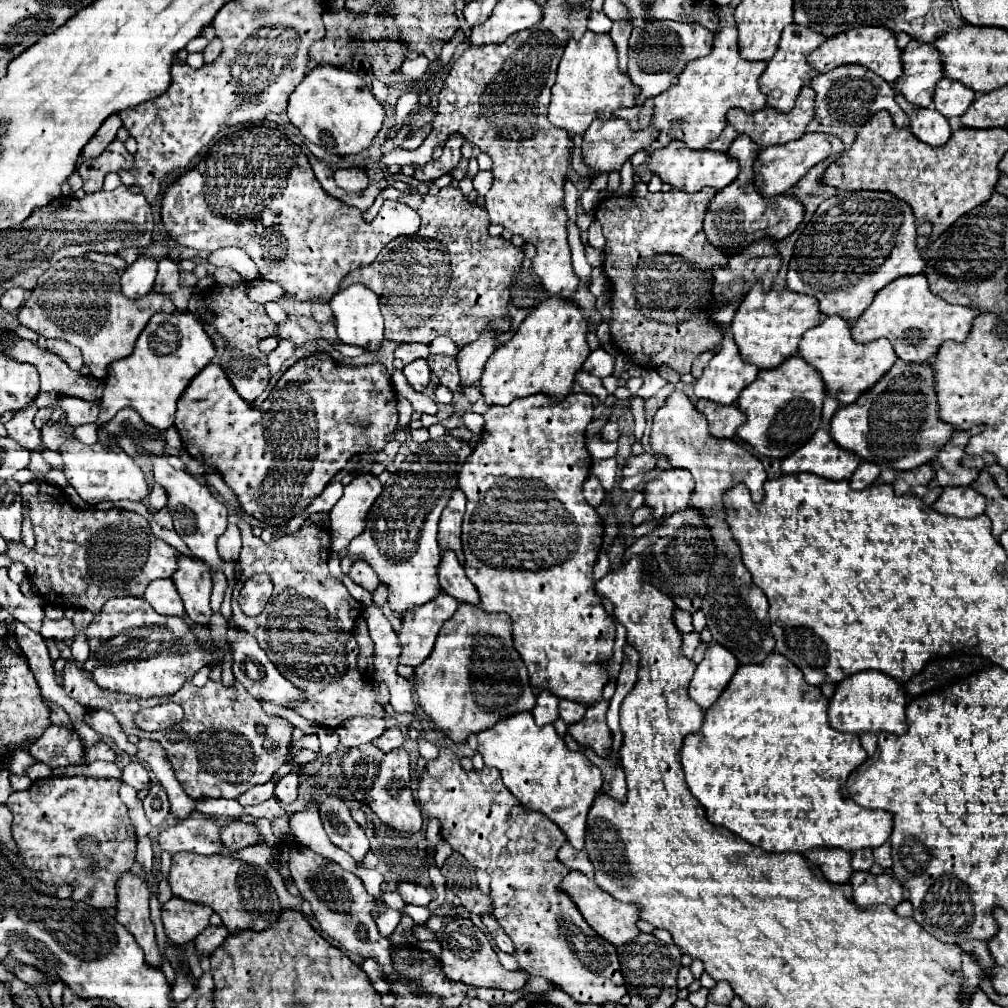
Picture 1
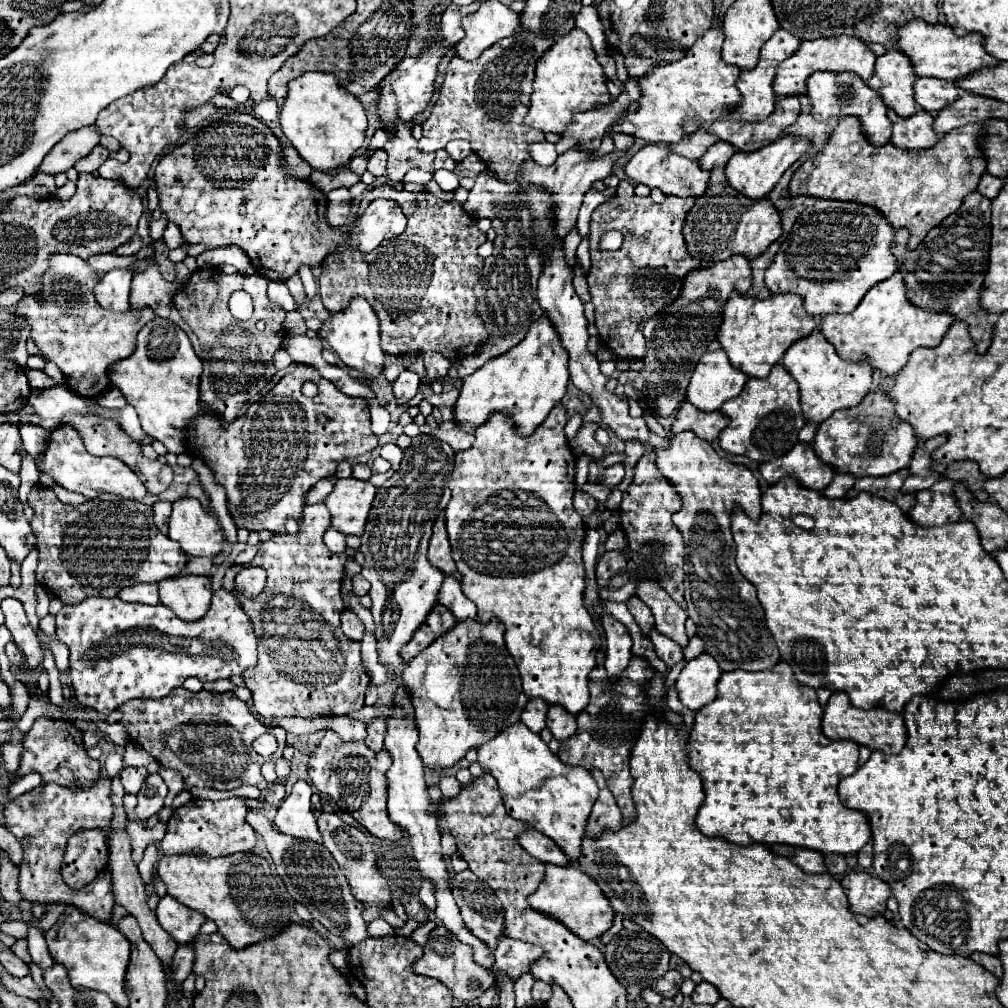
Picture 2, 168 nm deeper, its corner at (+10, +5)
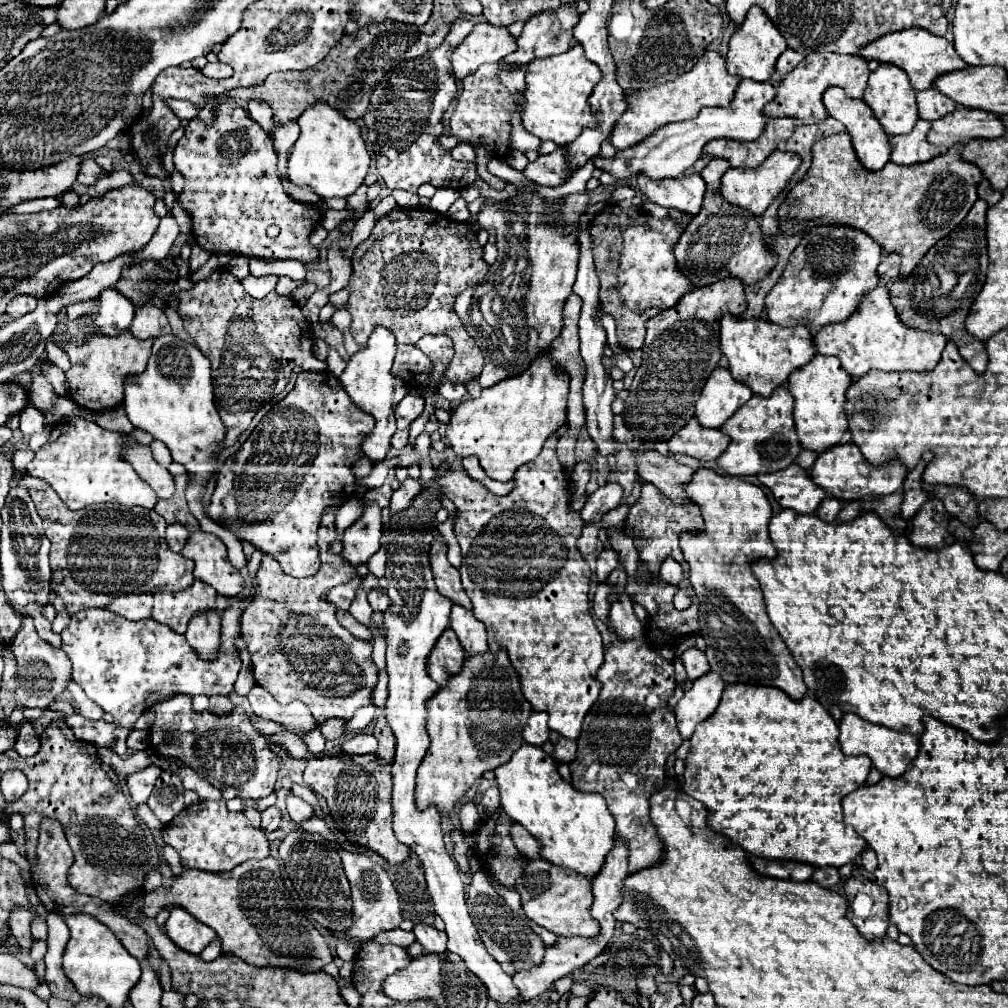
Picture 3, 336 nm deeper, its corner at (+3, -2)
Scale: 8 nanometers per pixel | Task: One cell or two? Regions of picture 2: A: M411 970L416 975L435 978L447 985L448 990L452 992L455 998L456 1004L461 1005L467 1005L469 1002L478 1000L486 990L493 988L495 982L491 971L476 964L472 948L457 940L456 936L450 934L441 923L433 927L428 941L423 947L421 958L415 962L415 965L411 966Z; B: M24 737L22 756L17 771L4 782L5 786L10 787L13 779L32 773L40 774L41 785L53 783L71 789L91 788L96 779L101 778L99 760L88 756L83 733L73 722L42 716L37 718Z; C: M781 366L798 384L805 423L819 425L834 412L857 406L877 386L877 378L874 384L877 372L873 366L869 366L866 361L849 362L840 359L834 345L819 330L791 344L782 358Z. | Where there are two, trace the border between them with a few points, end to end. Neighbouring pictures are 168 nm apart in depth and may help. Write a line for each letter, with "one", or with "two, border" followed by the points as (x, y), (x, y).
A: one
B: one
C: one

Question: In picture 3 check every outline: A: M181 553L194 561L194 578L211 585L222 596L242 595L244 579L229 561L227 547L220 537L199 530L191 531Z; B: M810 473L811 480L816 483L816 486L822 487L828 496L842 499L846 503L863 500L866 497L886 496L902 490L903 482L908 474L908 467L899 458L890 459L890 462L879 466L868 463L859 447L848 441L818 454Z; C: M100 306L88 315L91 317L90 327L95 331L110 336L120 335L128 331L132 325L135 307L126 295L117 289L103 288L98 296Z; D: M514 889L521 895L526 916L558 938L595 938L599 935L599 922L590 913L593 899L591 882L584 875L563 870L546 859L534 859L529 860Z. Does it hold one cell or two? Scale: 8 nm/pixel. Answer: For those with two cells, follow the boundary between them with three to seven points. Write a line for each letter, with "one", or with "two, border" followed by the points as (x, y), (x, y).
A: one
B: one
C: one
D: one

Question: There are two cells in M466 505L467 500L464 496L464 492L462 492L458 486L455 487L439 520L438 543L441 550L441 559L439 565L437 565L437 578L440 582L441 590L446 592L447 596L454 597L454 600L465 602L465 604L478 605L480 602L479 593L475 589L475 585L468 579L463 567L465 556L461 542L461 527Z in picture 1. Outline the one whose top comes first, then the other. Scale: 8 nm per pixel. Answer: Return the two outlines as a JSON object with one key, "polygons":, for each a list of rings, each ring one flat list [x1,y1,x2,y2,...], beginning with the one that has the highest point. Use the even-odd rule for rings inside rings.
{"polygons":[[[458,486,455,487,439,520,438,543,440,550,452,549,455,551,460,564,465,562,461,542,461,527,466,505,467,500,464,492]],[[452,549,441,550,437,578,441,590,446,592,447,596,454,597,454,600,465,604,479,604,479,593,468,579,463,564,458,562,457,555]]]}

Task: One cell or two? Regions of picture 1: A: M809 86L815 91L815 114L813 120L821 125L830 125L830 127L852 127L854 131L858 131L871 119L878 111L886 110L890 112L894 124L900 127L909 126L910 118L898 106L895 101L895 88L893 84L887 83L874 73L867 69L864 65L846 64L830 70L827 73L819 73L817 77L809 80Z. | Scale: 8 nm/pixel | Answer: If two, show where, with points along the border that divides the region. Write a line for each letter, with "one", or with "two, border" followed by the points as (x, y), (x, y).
A: one

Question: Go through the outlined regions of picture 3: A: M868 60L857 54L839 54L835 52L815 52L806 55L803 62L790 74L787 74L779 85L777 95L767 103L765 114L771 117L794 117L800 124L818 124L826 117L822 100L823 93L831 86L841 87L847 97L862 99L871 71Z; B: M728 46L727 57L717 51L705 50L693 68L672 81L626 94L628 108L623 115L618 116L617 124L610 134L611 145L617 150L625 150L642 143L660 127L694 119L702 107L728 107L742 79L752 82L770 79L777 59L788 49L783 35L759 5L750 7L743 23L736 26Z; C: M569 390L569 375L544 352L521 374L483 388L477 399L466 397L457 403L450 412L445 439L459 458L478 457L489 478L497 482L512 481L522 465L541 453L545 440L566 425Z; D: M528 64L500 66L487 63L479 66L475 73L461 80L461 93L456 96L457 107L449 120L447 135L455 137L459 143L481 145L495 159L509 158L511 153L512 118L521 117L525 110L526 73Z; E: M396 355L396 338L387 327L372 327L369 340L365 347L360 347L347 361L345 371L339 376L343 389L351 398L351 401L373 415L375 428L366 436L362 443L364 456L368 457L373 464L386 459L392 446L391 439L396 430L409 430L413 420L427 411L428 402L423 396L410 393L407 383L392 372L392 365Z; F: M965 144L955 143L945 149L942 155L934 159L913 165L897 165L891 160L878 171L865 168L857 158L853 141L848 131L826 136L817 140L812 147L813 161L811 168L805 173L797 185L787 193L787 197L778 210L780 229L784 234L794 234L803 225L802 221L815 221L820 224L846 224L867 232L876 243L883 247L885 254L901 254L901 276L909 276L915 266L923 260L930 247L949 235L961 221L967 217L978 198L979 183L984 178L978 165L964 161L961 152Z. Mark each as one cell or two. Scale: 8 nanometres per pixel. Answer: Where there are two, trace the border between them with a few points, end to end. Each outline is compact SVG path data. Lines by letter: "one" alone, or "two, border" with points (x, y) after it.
A: one
B: two, border (726, 57), (725, 68), (731, 74), (742, 78)
C: one
D: one
E: two, border (409, 392), (394, 408), (396, 429)
F: one

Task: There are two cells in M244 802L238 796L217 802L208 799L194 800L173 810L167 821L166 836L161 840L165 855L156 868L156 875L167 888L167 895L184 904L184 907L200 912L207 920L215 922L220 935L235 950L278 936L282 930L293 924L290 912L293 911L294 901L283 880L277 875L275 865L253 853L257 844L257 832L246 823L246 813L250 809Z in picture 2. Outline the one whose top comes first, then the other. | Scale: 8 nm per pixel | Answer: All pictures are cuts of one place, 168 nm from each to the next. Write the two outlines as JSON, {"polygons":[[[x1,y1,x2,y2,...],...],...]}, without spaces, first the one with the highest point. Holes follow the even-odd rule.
{"polygons":[[[241,797,224,800,194,800,173,810,168,819,166,836,161,840,165,855,205,855,209,857,229,856,236,853,253,853,257,835,252,826,246,823,249,808]],[[236,853,220,857,163,855,156,869,156,875,167,888,167,895,184,904,184,907,200,912,207,920,215,922,220,935,235,950,278,936,282,930,293,924,290,915,294,903,292,896,289,896,283,880,277,875,275,865,258,854]]]}

